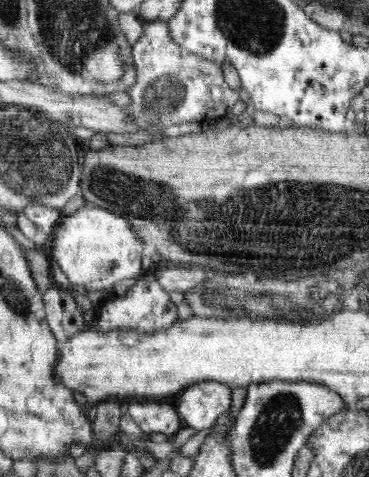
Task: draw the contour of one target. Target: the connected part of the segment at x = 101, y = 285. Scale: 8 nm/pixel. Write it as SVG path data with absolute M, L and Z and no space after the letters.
M84 206L84 208L79 208L75 213L64 217L60 224L58 224L58 228L55 231L55 234L51 236L52 242L50 242L49 249L43 249L44 251L49 251L49 259L54 258L56 260L56 264L60 266L60 270L66 274L66 278L72 282L72 284L77 284L78 286L83 286L86 290L112 290L112 286L116 284L116 282L120 282L120 280L130 280L130 278L138 279L140 277L140 272L142 272L142 242L134 236L134 232L130 230L130 226L128 226L128 222L124 220L124 218L120 218L120 216L116 216L116 214L112 214L112 212L108 212L108 210L102 210L102 208L92 208L92 206Z

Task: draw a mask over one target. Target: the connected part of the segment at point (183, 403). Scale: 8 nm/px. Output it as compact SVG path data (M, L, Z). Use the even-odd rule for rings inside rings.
M205 381L185 388L176 406L183 426L191 426L197 431L213 427L215 420L230 410L231 389L215 381Z

